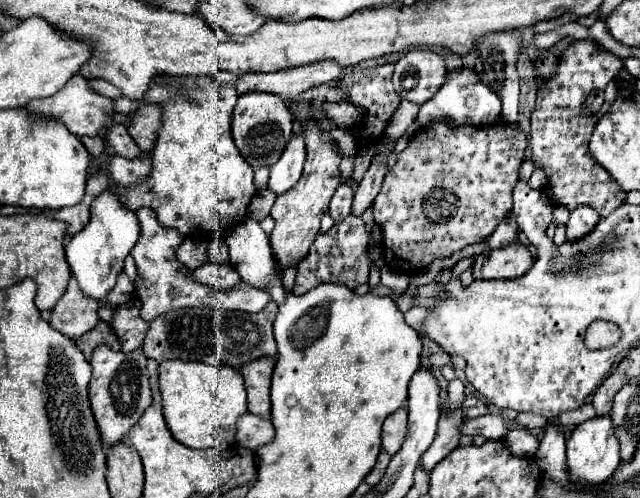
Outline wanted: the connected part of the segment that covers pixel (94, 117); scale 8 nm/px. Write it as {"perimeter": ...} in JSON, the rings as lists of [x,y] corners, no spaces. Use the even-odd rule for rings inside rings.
{"perimeter":[[[76,75],[68,81],[68,85],[64,85],[64,89],[60,89],[56,95],[46,97],[46,99],[34,99],[32,103],[28,103],[28,109],[32,109],[34,113],[44,113],[44,115],[52,115],[64,121],[64,125],[70,129],[70,133],[82,137],[82,135],[100,135],[100,131],[108,131],[110,127],[114,127],[114,99],[100,95],[98,91],[94,91],[90,87],[90,79],[84,75]]]}

